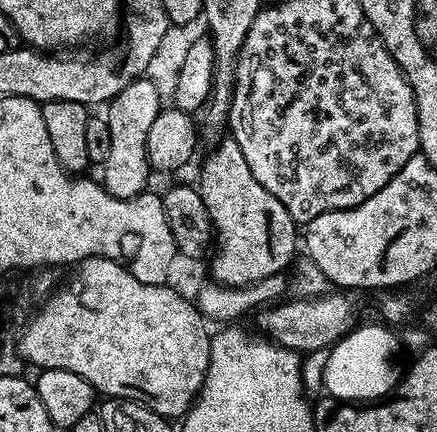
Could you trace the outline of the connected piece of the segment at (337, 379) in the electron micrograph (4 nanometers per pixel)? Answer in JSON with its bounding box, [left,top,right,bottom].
[322,325,405,402]

